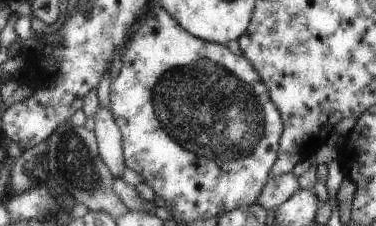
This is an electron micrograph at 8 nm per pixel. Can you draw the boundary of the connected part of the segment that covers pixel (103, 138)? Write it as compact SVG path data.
M98 106L93 118L93 133L96 137L98 154L114 178L120 177L124 170L121 134L111 112Z

